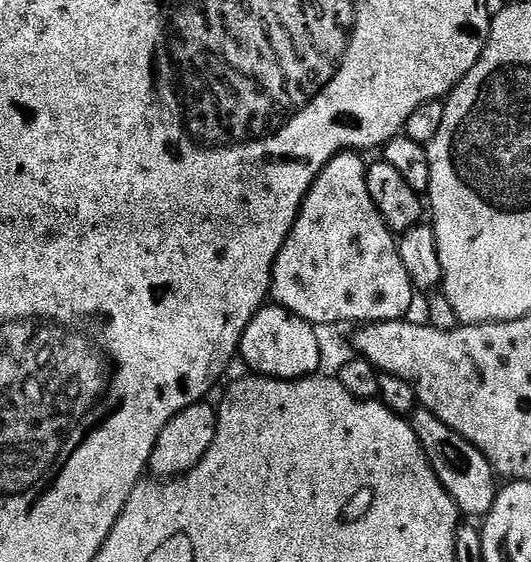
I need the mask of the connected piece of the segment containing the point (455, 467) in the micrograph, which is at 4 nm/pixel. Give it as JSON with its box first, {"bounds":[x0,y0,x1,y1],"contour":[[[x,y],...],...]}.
{"bounds":[410,407,498,519],"contour":[[[418,407],[410,416],[411,427],[422,443],[429,463],[437,475],[437,479],[452,497],[459,512],[476,519],[483,518],[491,511],[498,492],[497,474],[486,457],[471,442],[445,425],[430,410]]]}

